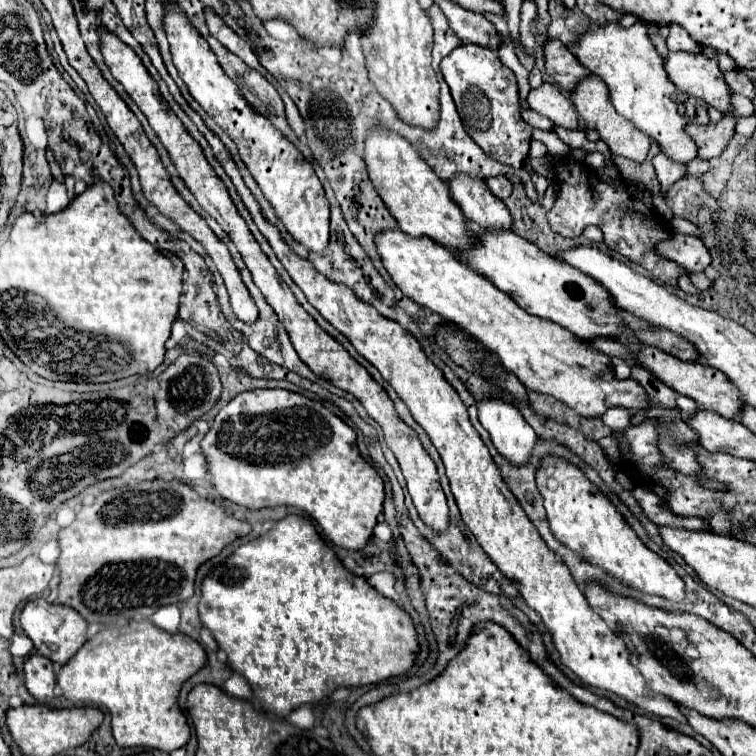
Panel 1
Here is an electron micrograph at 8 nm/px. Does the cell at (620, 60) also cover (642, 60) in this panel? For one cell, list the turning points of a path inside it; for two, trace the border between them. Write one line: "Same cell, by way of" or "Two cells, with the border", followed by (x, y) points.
Same cell, by way of (631, 61)

